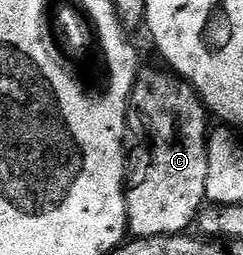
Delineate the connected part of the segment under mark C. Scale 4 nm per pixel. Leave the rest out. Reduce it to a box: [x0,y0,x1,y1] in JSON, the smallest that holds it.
[125,67,208,239]

